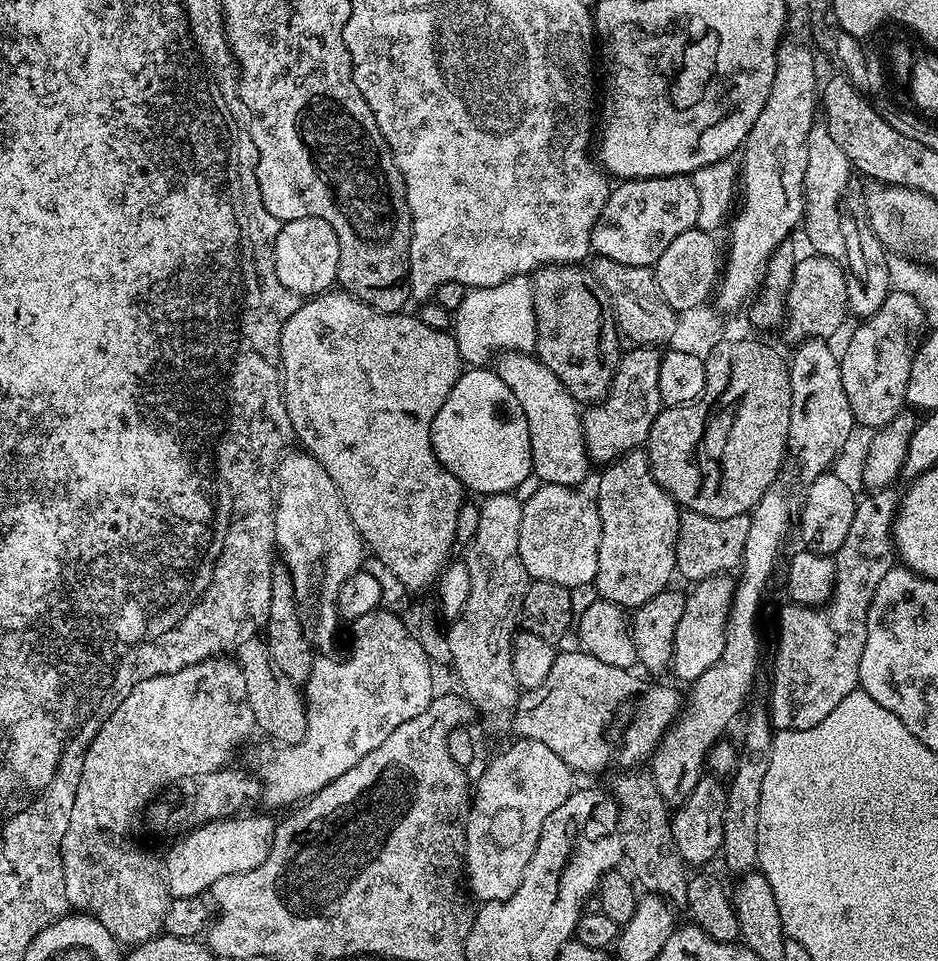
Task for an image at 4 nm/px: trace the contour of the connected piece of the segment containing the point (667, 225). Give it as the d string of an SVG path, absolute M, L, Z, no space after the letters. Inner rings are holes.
M651 176L645 180L626 180L617 183L608 193L606 206L602 210L602 214L598 218L598 222L592 231L592 252L595 253L596 256L605 256L614 262L626 262L626 266L652 268L658 262L658 258L662 258L662 253L666 250L666 246L670 246L670 242L674 242L674 238L678 238L678 234L686 234L686 230L696 227L697 218L698 194L694 191L694 182L688 176Z

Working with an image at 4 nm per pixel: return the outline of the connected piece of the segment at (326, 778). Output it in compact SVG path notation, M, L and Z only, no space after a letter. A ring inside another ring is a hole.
M384 611L362 614L362 618L351 621L352 645L348 648L348 656L339 660L336 656L317 655L313 659L308 681L302 685L308 713L302 742L273 747L273 752L260 764L258 779L262 789L262 804L266 807L287 809L299 805L334 782L334 778L342 778L350 766L358 766L358 762L362 762L370 750L382 746L382 741L390 738L390 734L394 734L402 722L418 718L418 714L430 706L434 699L433 661L428 659L426 650L416 641L413 629L401 617L400 621L394 613Z

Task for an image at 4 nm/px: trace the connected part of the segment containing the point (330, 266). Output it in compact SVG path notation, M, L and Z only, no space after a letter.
M307 216L281 223L274 246L276 273L282 286L286 286L297 296L311 298L321 292L329 291L337 283L339 257L338 238L330 222L322 222L322 218Z

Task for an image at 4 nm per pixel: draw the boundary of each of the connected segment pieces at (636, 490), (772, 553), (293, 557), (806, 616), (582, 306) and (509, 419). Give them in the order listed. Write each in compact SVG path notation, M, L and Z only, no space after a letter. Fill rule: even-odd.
M633 450L620 456L603 469L596 484L594 499L598 506L598 518L602 522L602 538L598 542L598 570L594 581L595 595L601 600L609 600L625 610L635 610L654 594L665 591L676 572L676 539L681 509L675 498L652 477L647 455Z
M777 482L768 487L766 494L762 494L760 501L751 510L744 557L740 559L734 598L730 602L722 658L718 658L718 662L714 662L714 666L706 670L706 674L691 681L692 693L688 700L686 696L676 719L669 725L650 757L650 775L669 805L679 806L688 797L690 790L698 786L700 777L706 772L709 750L727 733L724 731L727 730L728 723L739 714L744 698L752 686L756 667L760 664L760 636L756 633L756 619L760 616L760 595L776 568L780 542L788 526L794 522L794 508L792 512L788 505L788 492L782 484Z
M292 450L281 456L274 480L280 483L274 492L276 547L279 555L284 555L282 563L294 582L300 621L313 645L328 644L342 625L336 606L338 590L350 574L361 571L366 545L338 494L338 486L334 486L334 478L309 452Z
M892 486L877 488L869 491L865 500L863 497L857 503L854 510L854 522L850 522L850 531L846 534L846 542L842 542L842 546L836 551L834 557L836 562L836 585L832 588L832 595L819 606L788 602L785 603L785 608L781 610L780 617L776 620L776 653L772 656L772 685L768 688L768 701L766 701L773 729L785 732L786 730L806 730L818 726L818 722L822 722L822 718L826 718L826 714L830 714L830 710L834 710L834 706L838 706L838 702L842 702L842 698L846 698L846 694L855 692L860 688L860 667L862 666L862 650L866 650L866 622L868 621L870 602L874 590L878 590L878 582L882 582L882 578L886 578L886 574L894 567L892 523L896 520L901 497L901 493L899 491L895 492L896 490Z
M547 264L531 273L530 279L536 315L536 359L554 370L558 382L562 382L564 389L581 405L599 404L608 395L608 388L616 373L616 364L622 355L616 321L612 319L612 303L606 290L602 290L587 267L574 264Z
M472 366L461 371L458 382L450 390L446 402L442 402L442 410L438 410L432 423L432 449L442 467L454 474L469 493L480 492L484 496L515 493L516 487L527 476L533 475L530 426L526 426L526 414L522 414L518 398L510 394L510 386L506 386L506 382L502 382L496 371L488 366Z

